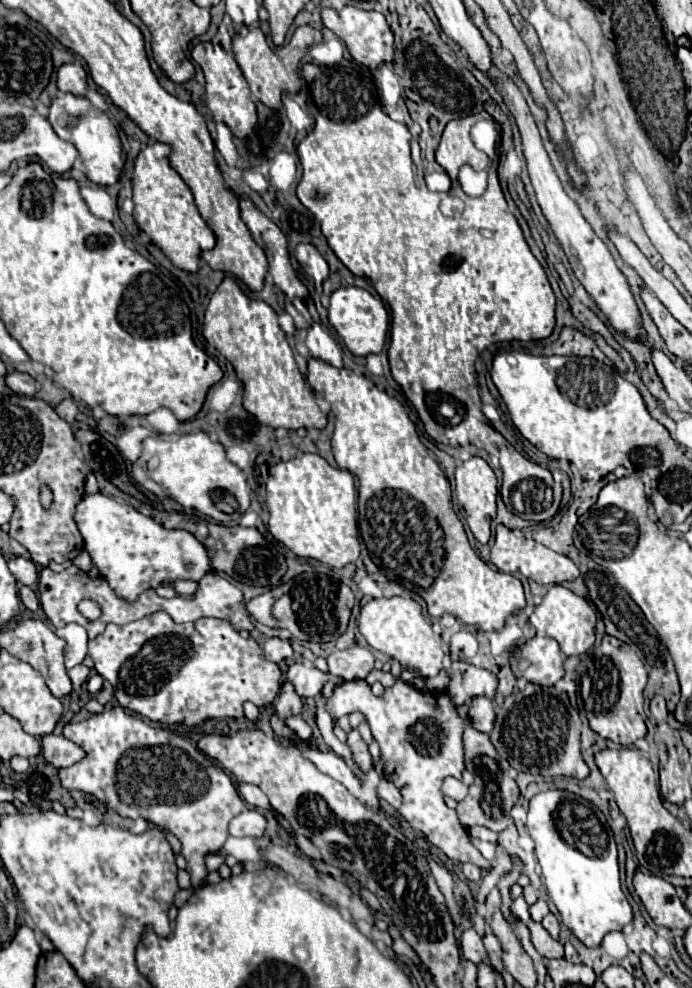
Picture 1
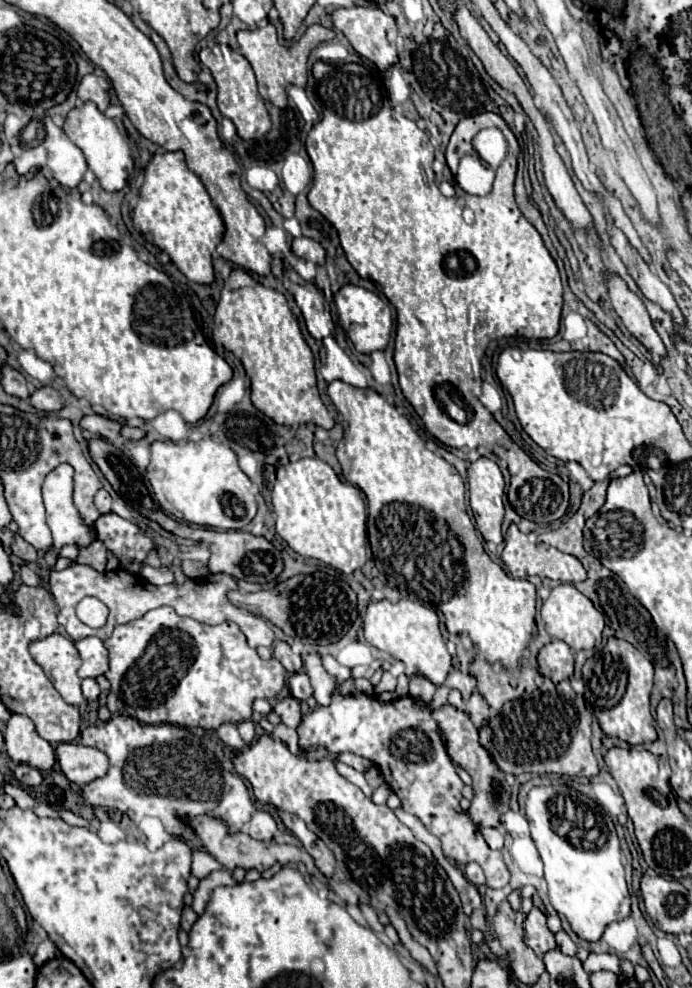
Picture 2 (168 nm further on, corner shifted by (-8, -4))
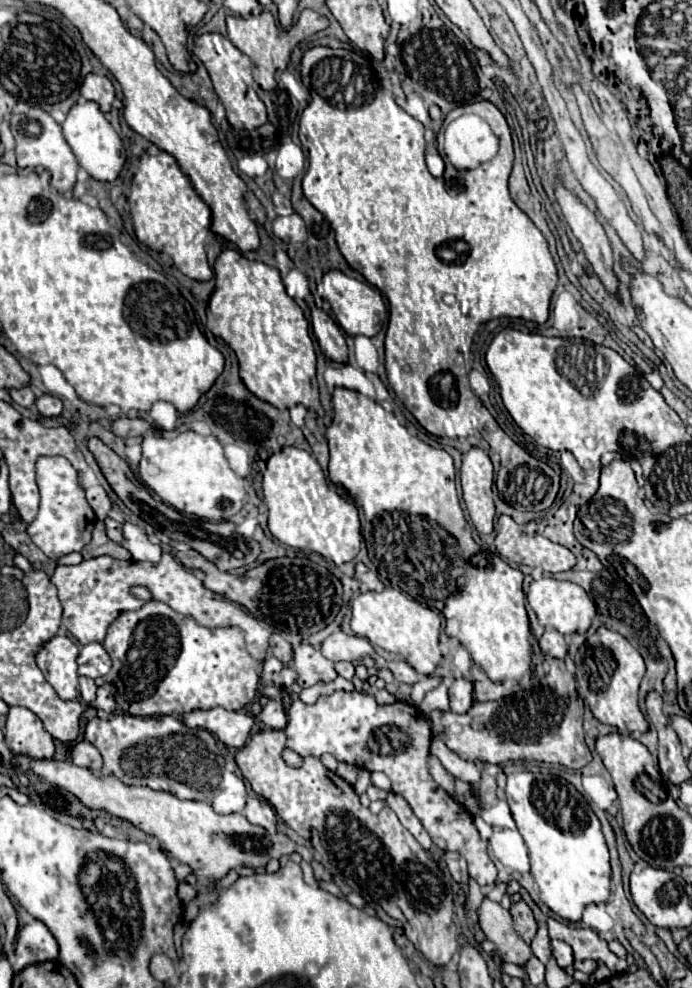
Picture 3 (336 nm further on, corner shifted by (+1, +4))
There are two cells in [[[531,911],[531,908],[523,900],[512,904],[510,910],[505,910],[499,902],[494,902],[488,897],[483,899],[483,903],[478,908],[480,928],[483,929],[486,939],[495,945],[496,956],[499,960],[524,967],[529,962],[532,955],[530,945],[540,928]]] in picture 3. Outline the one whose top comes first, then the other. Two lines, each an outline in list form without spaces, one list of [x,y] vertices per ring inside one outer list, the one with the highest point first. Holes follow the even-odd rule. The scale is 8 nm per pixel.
[[[485,897],[478,914],[480,928],[486,939],[495,945],[497,958],[525,967],[532,951],[530,945],[515,932],[510,910],[505,910],[499,902]]]
[[[523,900],[512,904],[510,908],[514,930],[527,945],[531,945],[533,937],[537,935],[538,928],[540,928],[531,911],[531,908]]]

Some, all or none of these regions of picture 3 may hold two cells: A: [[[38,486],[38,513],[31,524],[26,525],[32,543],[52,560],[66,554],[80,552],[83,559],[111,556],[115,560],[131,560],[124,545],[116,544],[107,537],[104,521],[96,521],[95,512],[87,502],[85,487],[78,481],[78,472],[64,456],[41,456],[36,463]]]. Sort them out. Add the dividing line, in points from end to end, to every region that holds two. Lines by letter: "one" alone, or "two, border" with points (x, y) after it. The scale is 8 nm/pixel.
A: two, border (96, 521), (93, 525), (91, 538), (80, 552)

